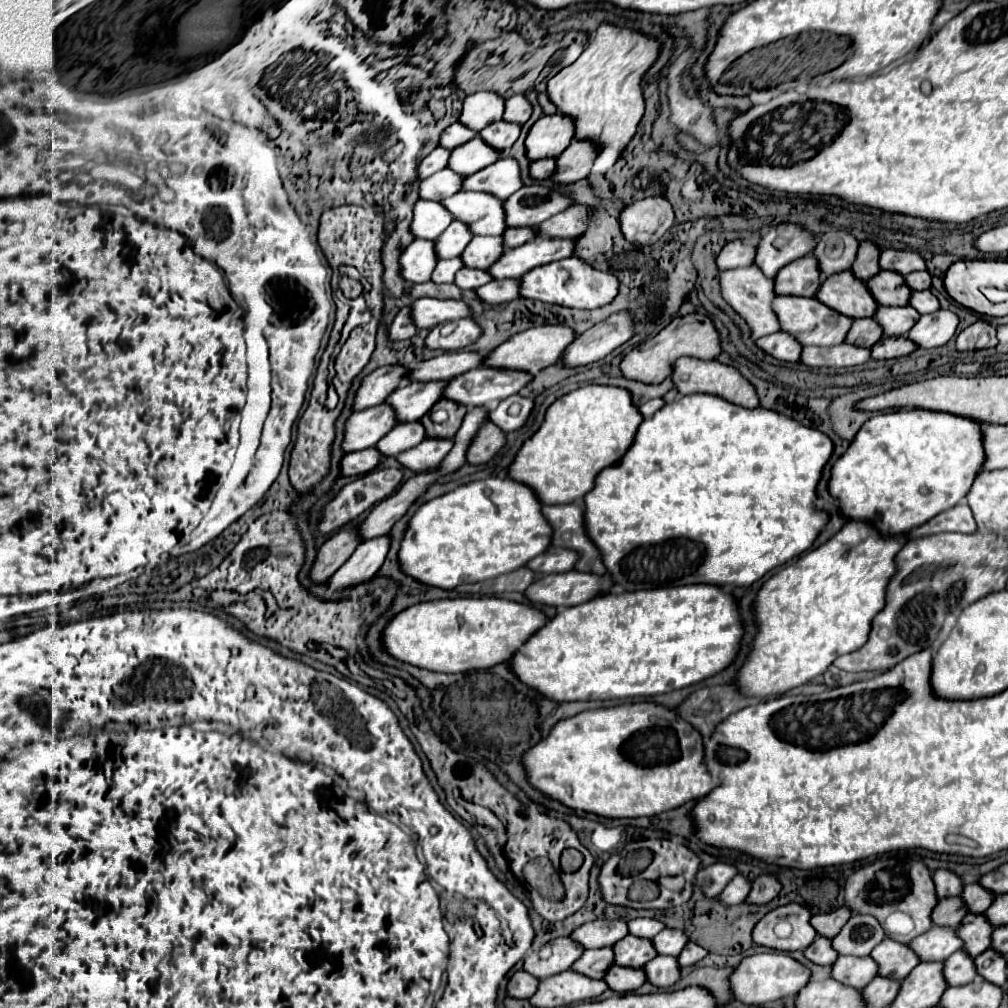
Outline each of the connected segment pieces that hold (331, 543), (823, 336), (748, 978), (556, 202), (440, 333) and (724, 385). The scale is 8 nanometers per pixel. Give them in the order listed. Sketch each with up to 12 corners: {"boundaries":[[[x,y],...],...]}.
{"boundaries":[[[356,528],[332,534],[320,546],[308,578],[324,584],[350,558]],[[776,296],[780,330],[800,346],[844,342],[850,318],[814,298]],[[782,952],[752,954],[730,974],[742,1004],[794,996],[810,970]],[[552,180],[520,188],[504,200],[504,222],[534,228],[572,200]],[[470,318],[434,326],[430,350],[460,350],[482,334]],[[678,358],[680,394],[712,394],[758,408],[754,386],[716,360]]]}

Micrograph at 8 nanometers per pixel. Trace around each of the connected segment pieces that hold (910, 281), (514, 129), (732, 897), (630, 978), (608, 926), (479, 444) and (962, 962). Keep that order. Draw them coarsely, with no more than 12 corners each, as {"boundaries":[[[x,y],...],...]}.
{"boundaries":[[[914,272],[904,278],[904,284],[916,290],[930,288],[930,274]],[[490,124],[480,138],[506,152],[520,136],[520,124]],[[738,874],[718,894],[724,906],[746,900],[750,882]],[[610,966],[604,982],[614,992],[632,992],[646,978],[642,970]],[[592,920],[570,938],[584,948],[614,946],[624,920]],[[484,420],[466,462],[484,464],[502,448],[504,432]],[[962,950],[944,960],[946,984],[962,986],[978,974]]]}

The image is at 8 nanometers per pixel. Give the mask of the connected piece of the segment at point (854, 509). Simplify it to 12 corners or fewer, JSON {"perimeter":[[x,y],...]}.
{"perimeter":[[870,418],[830,470],[848,520],[906,534],[964,498],[980,424]]}

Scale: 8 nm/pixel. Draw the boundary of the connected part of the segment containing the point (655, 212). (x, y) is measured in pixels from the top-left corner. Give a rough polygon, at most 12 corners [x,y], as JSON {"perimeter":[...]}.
{"perimeter":[[652,196],[620,212],[628,242],[650,246],[674,226],[666,198]]}

